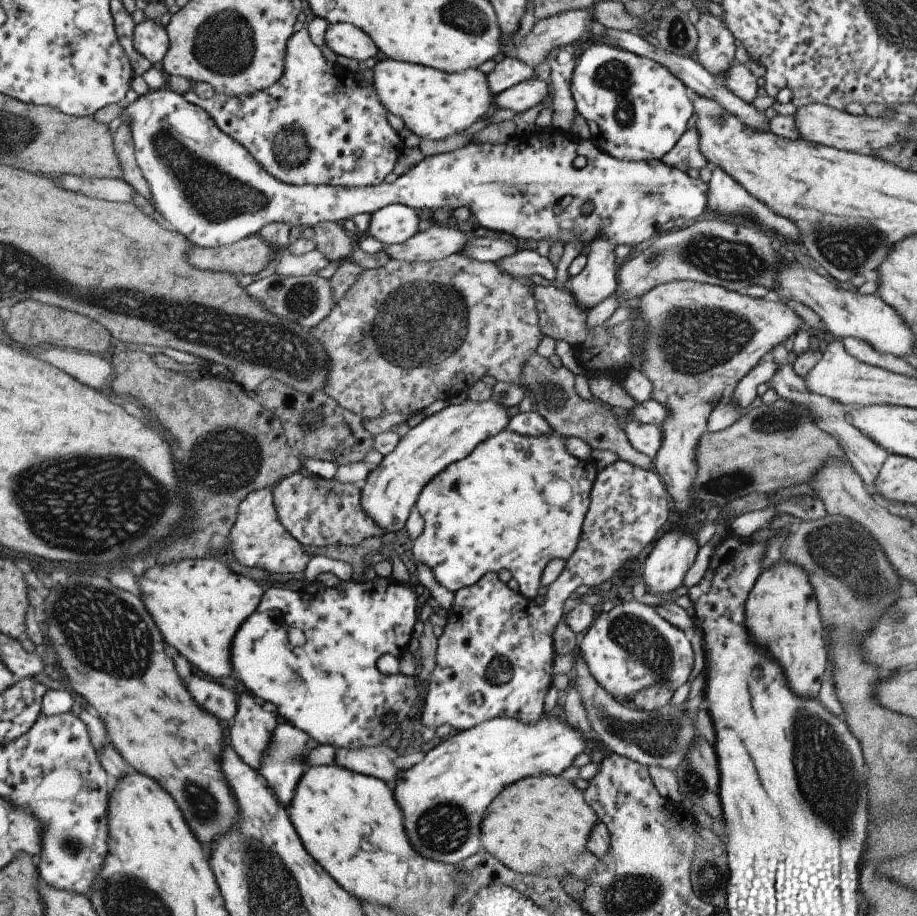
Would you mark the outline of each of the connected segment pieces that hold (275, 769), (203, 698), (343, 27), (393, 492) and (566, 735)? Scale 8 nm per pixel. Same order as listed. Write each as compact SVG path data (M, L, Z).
M279 724L271 733L269 744L261 754L261 764L259 764L259 774L266 780L266 784L270 786L276 799L286 808L292 799L292 794L299 780L304 773L308 754L313 748L317 748L320 744L315 742L311 737L307 736L302 730L291 724Z
M195 674L185 680L185 688L189 690L191 700L195 700L203 712L215 716L217 720L232 720L235 716L236 698L227 688L221 688L219 684L213 684Z
M351 23L328 24L323 33L323 43L336 56L344 56L357 62L379 56L370 36Z
M489 398L482 403L465 399L459 404L449 404L439 412L425 417L397 441L395 448L389 454L382 456L382 460L376 467L369 470L366 479L359 488L361 512L385 533L401 530L409 511L416 504L416 498L419 492L421 492L422 486L425 486L426 482L429 482L431 478L439 474L439 472L452 462L465 458L480 442L483 442L486 438L495 436L495 434L505 429L512 414L513 409L509 410L505 407L499 407L498 404L495 404Z
M543 714L536 723L523 724L518 719L507 716L487 719L469 730L451 733L446 738L435 741L424 752L423 759L409 769L399 772L394 778L393 794L403 815L402 823L409 844L423 858L433 862L452 864L481 850L479 826L485 816L488 804L501 792L525 776L558 775L570 766L573 758L585 746L586 736L574 727L562 724L559 719Z

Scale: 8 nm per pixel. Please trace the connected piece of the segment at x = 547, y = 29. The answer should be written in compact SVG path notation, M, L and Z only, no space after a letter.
M592 6L541 19L523 38L514 42L514 50L508 56L533 69L546 60L550 50L583 40L584 34L589 34L591 20L594 20Z

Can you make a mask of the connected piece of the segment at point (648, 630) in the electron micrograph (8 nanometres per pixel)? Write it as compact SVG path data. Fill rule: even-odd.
M634 601L618 604L606 613L598 612L593 622L578 637L576 651L584 660L592 677L611 696L632 696L641 689L665 682L673 692L686 682L693 666L693 652L689 645L689 634L666 620L663 620L651 605L637 604Z

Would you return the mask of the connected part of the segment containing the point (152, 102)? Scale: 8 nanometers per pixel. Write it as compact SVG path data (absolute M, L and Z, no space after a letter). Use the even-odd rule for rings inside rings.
M166 88L156 89L143 95L138 96L131 104L123 104L123 111L120 115L122 122L125 122L131 130L131 141L133 142L134 162L137 164L142 176L145 176L145 181L148 185L149 194L151 194L151 203L156 214L159 214L169 228L173 228L175 232L183 234L191 244L203 246L203 248L218 248L223 246L230 246L239 242L247 236L256 234L263 226L273 222L283 222L287 226L301 226L313 227L323 222L341 223L345 219L351 218L353 215L363 213L371 214L380 208L387 205L399 203L400 205L408 206L413 210L432 210L435 209L449 209L450 211L458 206L467 206L470 210L472 220L479 227L492 230L493 232L500 232L512 236L512 240L519 238L519 240L531 240L537 242L538 240L547 240L549 246L555 241L561 242L564 246L570 243L573 239L577 239L584 245L592 241L594 237L602 235L605 240L610 241L614 245L621 246L635 246L635 244L645 244L649 237L658 232L659 226L677 218L695 218L702 212L709 210L706 208L706 183L703 183L698 177L695 179L689 178L683 171L676 168L668 167L661 161L622 161L610 157L607 153L599 150L593 141L588 139L579 139L563 130L551 130L546 133L541 131L539 134L533 132L531 135L514 135L511 136L507 142L503 144L487 144L487 143L473 143L463 145L458 149L431 155L430 157L423 157L421 161L416 163L411 169L407 170L405 174L399 175L395 181L391 183L381 182L378 185L371 185L368 187L342 187L342 186L313 186L313 185L287 185L272 178L263 168L243 149L233 138L229 138L223 134L221 130L214 124L214 121L197 105L193 105L187 100L184 100L181 95L175 94ZM577 156L585 158L585 165L582 168L576 169L573 167L573 160ZM585 202L592 202L592 211L590 214L583 216L580 209Z

